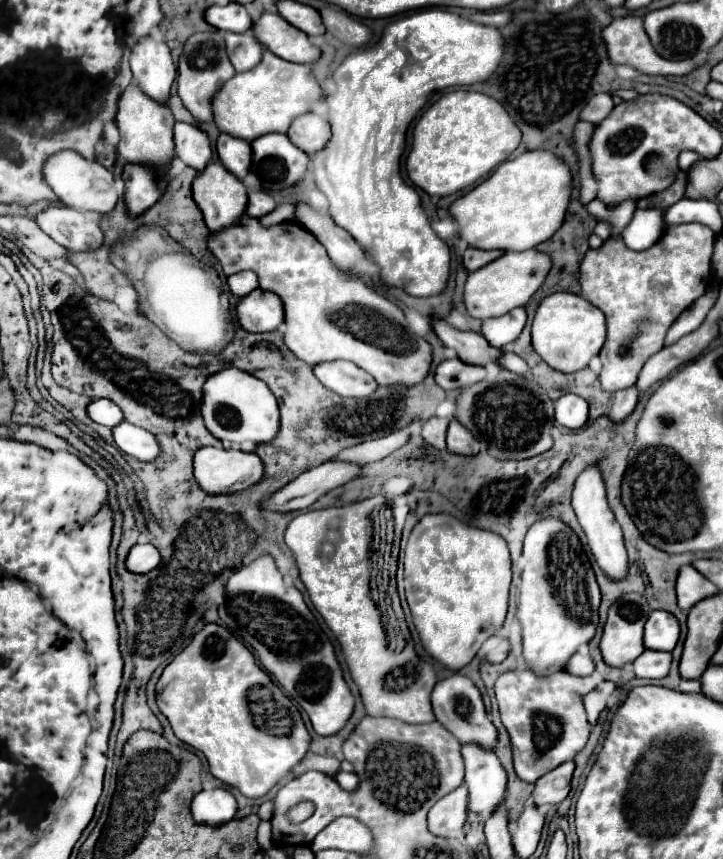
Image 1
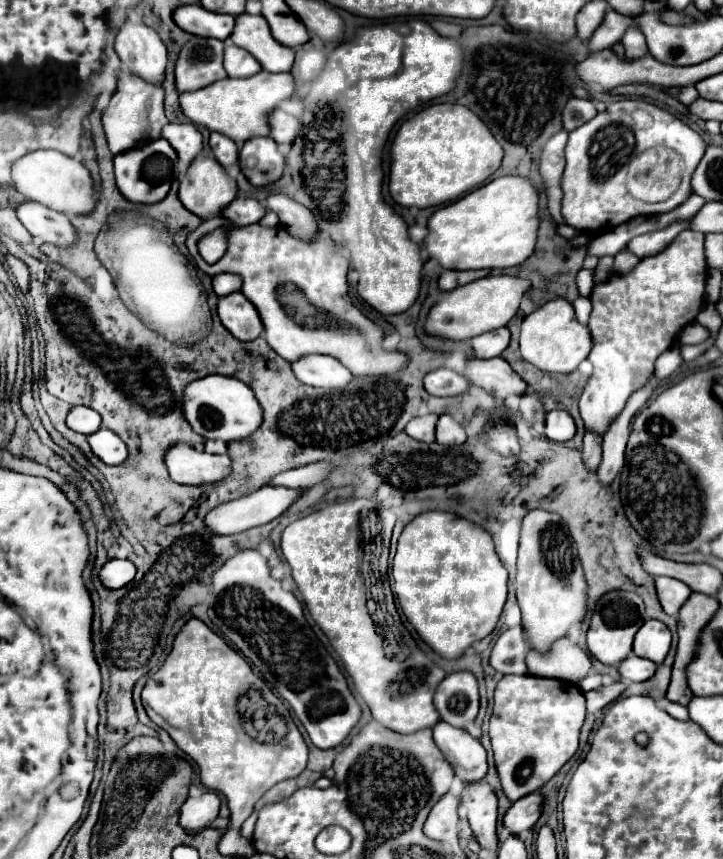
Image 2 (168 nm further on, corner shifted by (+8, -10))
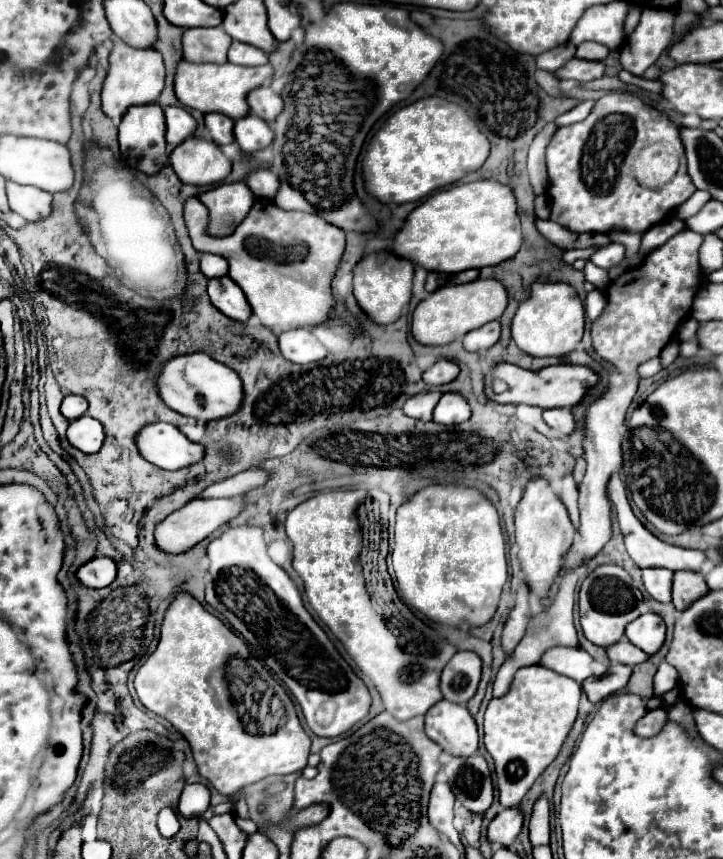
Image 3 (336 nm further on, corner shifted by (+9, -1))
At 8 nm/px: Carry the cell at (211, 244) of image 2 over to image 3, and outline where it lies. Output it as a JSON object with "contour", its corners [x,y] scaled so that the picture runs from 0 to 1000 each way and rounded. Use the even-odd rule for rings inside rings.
{"contour":[[[306,214],[289,224],[281,224],[275,233],[289,242],[289,275],[320,275],[320,268],[331,263],[353,237],[353,226],[344,224],[342,214]]]}

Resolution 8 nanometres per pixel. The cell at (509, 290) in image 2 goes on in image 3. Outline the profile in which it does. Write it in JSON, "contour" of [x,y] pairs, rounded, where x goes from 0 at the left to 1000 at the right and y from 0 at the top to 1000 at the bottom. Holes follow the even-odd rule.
{"contour":[[[660,324],[646,331],[618,331],[602,340],[593,342],[585,352],[577,354],[571,361],[571,375],[568,375],[568,386],[574,396],[591,403],[610,403],[621,400],[629,393],[643,391],[646,386],[690,373],[696,361],[701,359],[701,338],[693,326],[685,324]]]}

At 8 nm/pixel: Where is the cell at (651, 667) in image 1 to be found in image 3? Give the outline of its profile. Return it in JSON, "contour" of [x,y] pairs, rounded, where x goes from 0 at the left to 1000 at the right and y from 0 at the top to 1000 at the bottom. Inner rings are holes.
{"contour":[[[859,743],[853,750],[840,754],[840,764],[845,771],[856,771],[856,773],[867,773],[867,775],[881,775],[889,773],[898,764],[884,757],[881,752],[876,752],[867,743]]]}

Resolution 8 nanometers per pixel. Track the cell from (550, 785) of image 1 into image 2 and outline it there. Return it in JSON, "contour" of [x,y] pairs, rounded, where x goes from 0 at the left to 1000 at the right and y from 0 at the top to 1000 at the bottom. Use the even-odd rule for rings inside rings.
{"contour":[[[736,923],[730,928],[722,928],[714,932],[697,949],[694,958],[705,967],[705,972],[719,972],[722,967],[730,967],[739,963],[750,946],[750,928],[747,923]]]}

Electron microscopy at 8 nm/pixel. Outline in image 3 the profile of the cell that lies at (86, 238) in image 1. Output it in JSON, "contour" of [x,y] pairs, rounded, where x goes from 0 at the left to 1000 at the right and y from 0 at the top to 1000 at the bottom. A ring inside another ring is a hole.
{"contour":[[[10,212],[12,240],[18,247],[29,249],[37,258],[54,258],[65,254],[73,244],[73,228],[48,217],[29,217],[21,212]]]}

